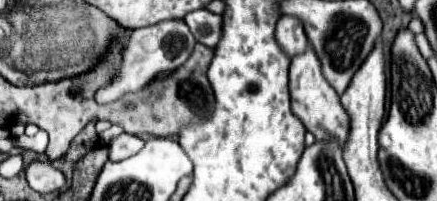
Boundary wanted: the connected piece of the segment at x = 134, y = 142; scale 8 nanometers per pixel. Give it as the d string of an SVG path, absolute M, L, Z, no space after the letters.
M122 133L120 137L116 137L112 143L110 143L110 161L122 161L126 157L132 157L136 155L140 149L144 147L144 139L136 137L136 135L128 135L128 133Z

